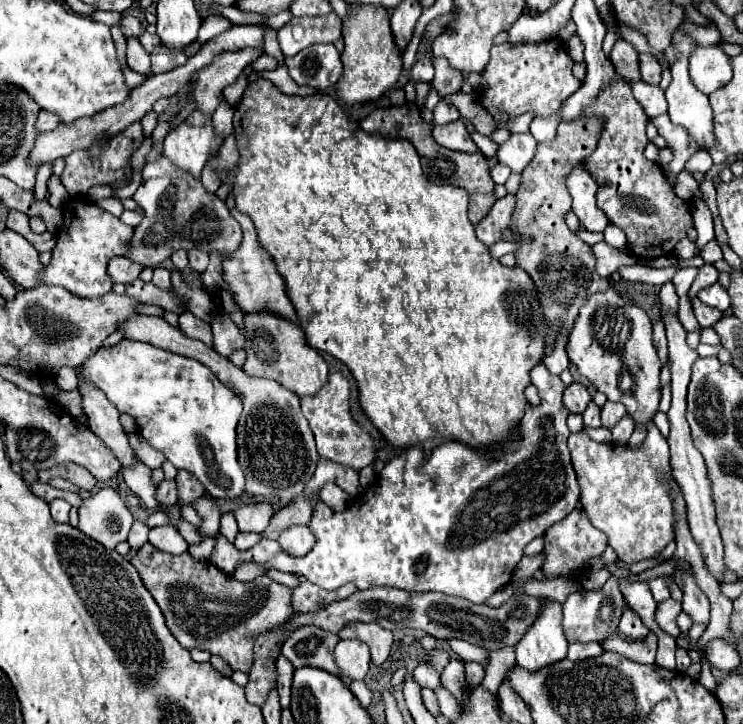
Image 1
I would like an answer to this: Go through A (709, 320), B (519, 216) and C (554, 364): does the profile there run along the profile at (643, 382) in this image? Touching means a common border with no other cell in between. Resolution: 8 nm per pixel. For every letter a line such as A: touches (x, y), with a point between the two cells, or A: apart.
A: apart
B: touches (584, 303)
C: touches (565, 348)

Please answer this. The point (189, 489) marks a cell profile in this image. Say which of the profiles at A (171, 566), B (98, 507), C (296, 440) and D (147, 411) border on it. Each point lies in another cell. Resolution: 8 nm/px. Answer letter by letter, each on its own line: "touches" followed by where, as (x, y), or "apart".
A: apart
B: apart
C: apart
D: touches (195, 477)

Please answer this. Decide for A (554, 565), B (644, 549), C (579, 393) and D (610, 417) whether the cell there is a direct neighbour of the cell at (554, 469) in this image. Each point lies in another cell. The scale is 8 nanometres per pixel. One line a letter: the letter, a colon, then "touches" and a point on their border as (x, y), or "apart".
A: touches (560, 520)
B: touches (574, 469)
C: touches (563, 402)
D: apart

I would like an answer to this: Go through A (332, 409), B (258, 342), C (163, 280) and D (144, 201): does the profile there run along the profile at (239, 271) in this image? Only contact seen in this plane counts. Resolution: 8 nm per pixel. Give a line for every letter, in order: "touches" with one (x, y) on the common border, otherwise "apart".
A: apart
B: touches (274, 314)
C: apart
D: touches (240, 228)

